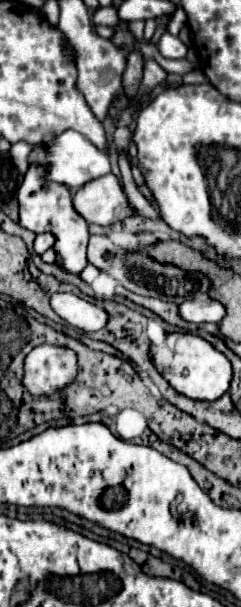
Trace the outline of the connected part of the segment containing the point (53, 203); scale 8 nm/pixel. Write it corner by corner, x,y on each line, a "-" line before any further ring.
30,167
20,187
18,203
20,203
20,225
26,229
32,229
34,233
52,233
56,237
54,251
56,251
58,267
66,273
80,275
82,269
88,265
86,243
90,233
88,233
88,223
72,207
70,191
64,185
44,181
40,177
40,169

